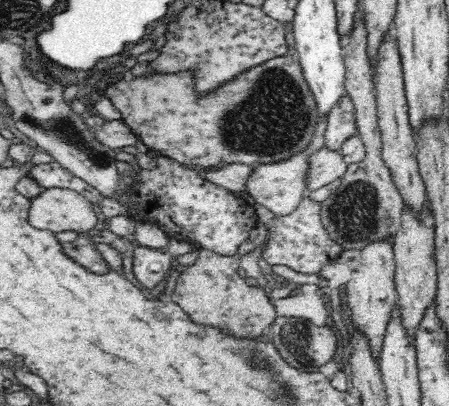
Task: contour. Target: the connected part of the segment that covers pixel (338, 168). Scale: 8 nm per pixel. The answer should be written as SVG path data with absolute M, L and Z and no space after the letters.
M327 146L311 156L311 189L315 190L330 183L337 184L343 177L347 162L342 150L333 150Z

